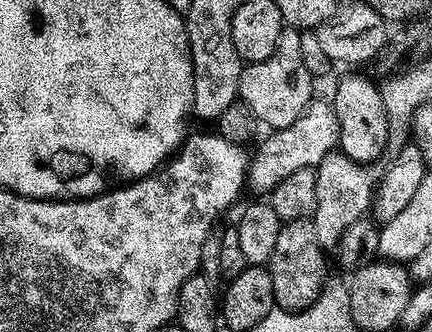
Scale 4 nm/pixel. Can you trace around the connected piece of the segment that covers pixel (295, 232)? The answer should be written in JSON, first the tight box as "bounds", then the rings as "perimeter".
{"bounds":[268,219,327,311],"perimeter":[[[296,219],[285,222],[268,262],[275,306],[287,311],[301,311],[313,305],[326,285],[326,257],[327,254],[316,239],[313,220]]]}

